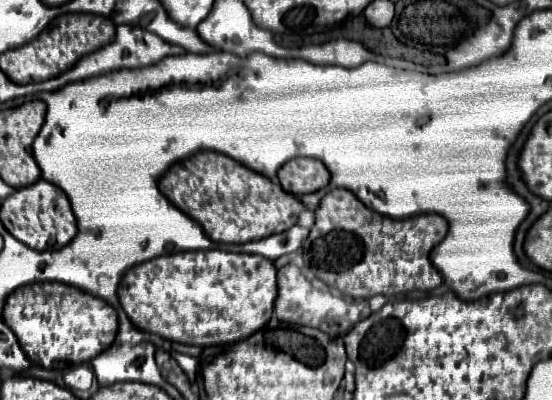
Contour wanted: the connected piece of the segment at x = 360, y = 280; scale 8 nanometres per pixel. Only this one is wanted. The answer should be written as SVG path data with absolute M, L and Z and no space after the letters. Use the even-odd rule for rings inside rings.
M330 189L316 209L316 223L302 243L302 255L318 275L322 273L320 279L328 281L328 285L334 285L340 293L354 299L368 299L374 295L390 297L414 289L430 291L442 283L442 275L430 263L430 251L446 237L446 233L448 221L442 215L424 213L408 219L392 219L364 207L348 189Z

